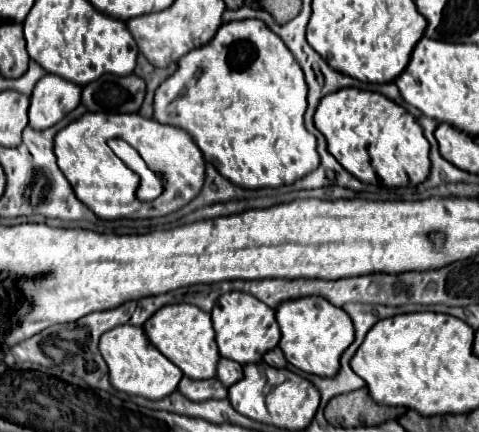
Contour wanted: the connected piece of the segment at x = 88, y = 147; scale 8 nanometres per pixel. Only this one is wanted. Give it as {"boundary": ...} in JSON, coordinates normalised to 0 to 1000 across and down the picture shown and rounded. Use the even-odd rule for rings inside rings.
{"boundary":[[[182,259],[165,278],[119,306],[115,356],[119,380],[148,426],[157,454],[215,509],[349,500],[399,468],[424,435],[428,417],[428,366],[399,315],[370,292],[344,292],[319,273],[299,273],[290,264]],[[236,315],[273,333],[315,389],[344,394],[349,431],[332,458],[324,458],[319,468],[294,468],[282,458],[290,407],[273,398],[248,366],[240,366],[236,347],[223,338],[223,324]]]}

